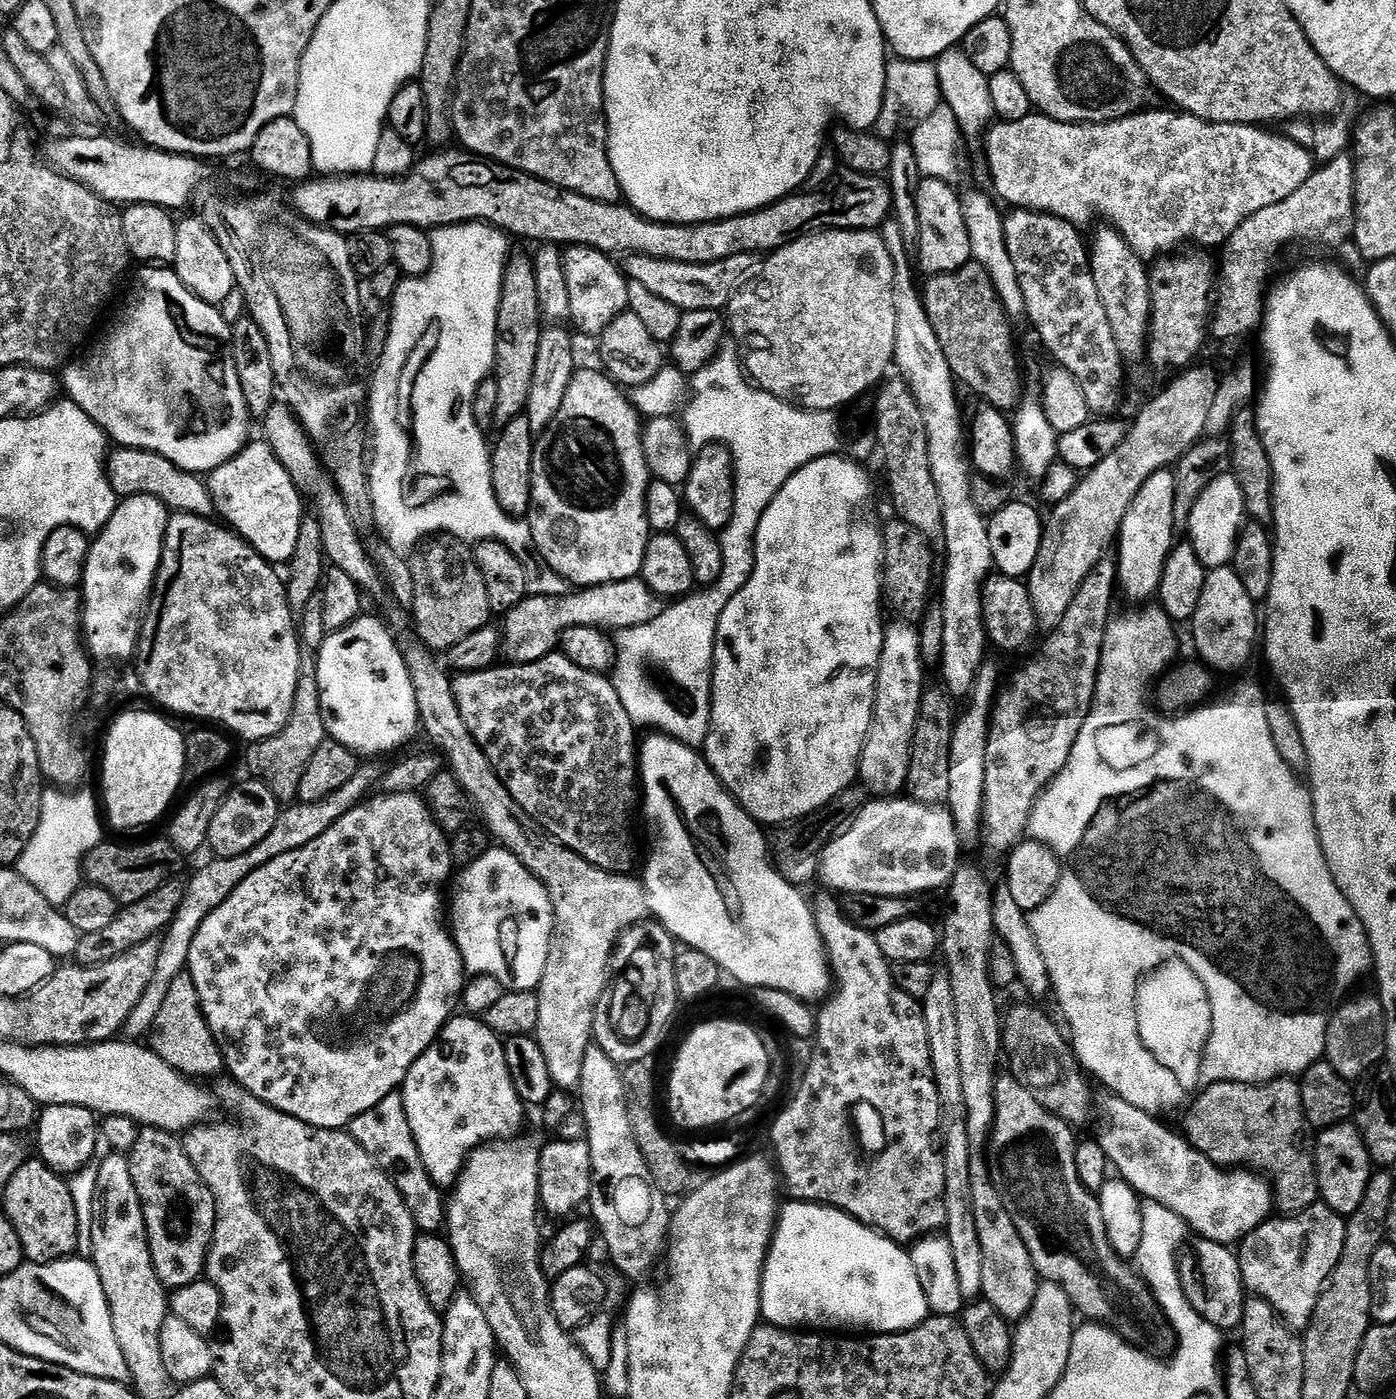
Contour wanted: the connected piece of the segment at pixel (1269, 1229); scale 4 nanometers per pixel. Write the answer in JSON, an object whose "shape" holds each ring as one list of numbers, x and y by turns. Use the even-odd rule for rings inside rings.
{"shape":[[1317,1202,1304,1212,1269,1218,1239,1241,1238,1255,1244,1287,1265,1300,1293,1330,1308,1327,1325,1282,1330,1278,1346,1242,1346,1220,1329,1204]]}

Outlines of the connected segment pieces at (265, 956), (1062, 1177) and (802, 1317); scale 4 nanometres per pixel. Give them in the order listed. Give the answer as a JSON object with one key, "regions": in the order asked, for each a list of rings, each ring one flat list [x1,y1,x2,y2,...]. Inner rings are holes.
{"regions":[[[389,792,379,795,373,795,371,798,357,804,356,807,351,808,345,816,338,818,338,822,334,822,330,826,330,830,326,830,326,834,322,834,322,838,314,838,314,842,310,842,290,854,282,854,278,858,266,862,266,866,254,870,250,874,250,878,243,880,230,894,230,898,226,898,226,902,222,902,222,906,218,906,218,910,211,912,206,918,206,922,202,922,202,926,198,926,198,930,194,934,194,942,190,946,190,954,188,955,186,971,194,978,194,986,198,990,198,998,200,999,200,1009,204,1011,204,1017,214,1034,216,1044,220,1047,220,1053,224,1055,225,1069,229,1073,232,1071,233,1078,240,1083,237,1085,243,1091,250,1093,254,1098,258,1098,262,1102,266,1102,271,1108,277,1108,279,1112,290,1114,294,1118,298,1118,315,1128,347,1129,354,1117,366,1110,370,1110,374,1106,378,1106,378,1102,382,1102,382,1098,386,1098,386,1094,397,1091,403,1085,404,1079,408,1076,408,1072,414,1066,416,1059,436,1041,436,1037,440,1035,444,1025,453,1019,454,1013,457,1011,455,1008,458,1008,464,995,464,985,466,983,464,960,460,957,456,941,449,925,446,923,446,900,444,904,443,898,440,897,440,887,447,882,448,875,454,872,452,846,449,837,444,829,437,824,435,816,428,808,427,799,423,795,415,792]],[[1000,1078,996,1081,996,1117,992,1123,992,1135,988,1142,986,1155,988,1157,988,1169,992,1172,992,1181,998,1190,998,1194,1002,1198,1002,1206,1006,1206,1006,1214,1010,1214,1014,1226,1018,1230,1018,1234,1022,1238,1022,1242,1026,1242,1026,1250,1032,1259,1032,1265,1036,1267,1037,1273,1047,1283,1056,1284,1070,1298,1073,1309,1077,1313,1080,1312,1089,1321,1105,1325,1112,1329,1121,1340,1127,1342,1133,1349,1139,1350,1144,1354,1151,1354,1157,1358,1168,1358,1175,1353,1178,1345,1176,1343,1176,1332,1172,1329,1171,1324,1164,1316,1159,1304,1152,1297,1152,1289,1144,1283,1139,1271,1125,1257,1119,1256,1114,1250,1114,1246,1108,1237,1106,1230,1106,1222,1102,1218,1102,1210,1100,1209,1100,1201,1093,1193,1086,1191,1082,1186,1082,1182,1078,1178,1078,1170,1074,1166,1074,1154,1078,1143,1078,1136,1075,1136,1073,1125,1067,1124,1065,1120,1057,1118,1053,1112,1048,1112,1038,1102,1038,1098,1034,1098,1034,1094,1030,1094,1030,1090,1026,1090,1019,1084,1017,1080,1011,1078]],[[788,1202,778,1212,776,1231,772,1234,772,1246,768,1249,768,1261,764,1263,764,1277,760,1283,760,1310,763,1319,773,1328,789,1330,836,1330,832,1328,861,1328,864,1334,887,1334,889,1332,909,1332,927,1320,930,1313,922,1282,918,1282,918,1270,914,1270,911,1251,891,1240,875,1228,867,1228,860,1220,847,1216,841,1208,811,1202]]]}

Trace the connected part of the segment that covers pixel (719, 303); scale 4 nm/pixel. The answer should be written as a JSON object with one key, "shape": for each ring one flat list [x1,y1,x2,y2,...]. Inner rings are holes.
{"shape":[[747,252,713,264,687,264,686,262,633,255,629,255,625,260,628,261,623,261,622,271,629,281,642,282,642,286,646,286,646,290,658,294,658,298,678,306,681,313,685,313,690,310,727,309,728,303,732,301,732,295,737,292,742,281,749,275,747,272,752,268,754,256,753,253]]}

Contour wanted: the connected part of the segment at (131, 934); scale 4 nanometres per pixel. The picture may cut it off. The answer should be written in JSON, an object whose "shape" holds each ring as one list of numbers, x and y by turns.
{"shape":[[180,878,167,880,154,894,146,894,133,904,126,904,116,913,114,922,106,926,106,930,98,930,98,934,83,934,74,953,77,965,87,966,110,962,122,954,137,948,142,942,159,937,165,931,178,912,178,906,182,906,185,881]]}

